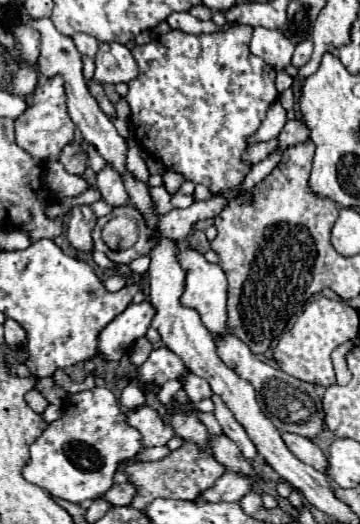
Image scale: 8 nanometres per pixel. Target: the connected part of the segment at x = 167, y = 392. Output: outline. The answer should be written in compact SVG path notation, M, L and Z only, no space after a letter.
M172 380L165 383L161 388L157 397L163 404L169 403L176 392L182 388L182 384L178 380Z

